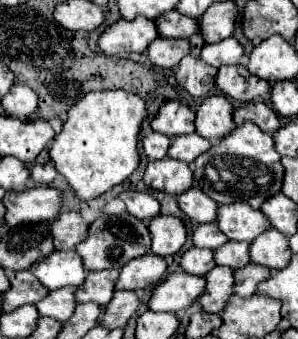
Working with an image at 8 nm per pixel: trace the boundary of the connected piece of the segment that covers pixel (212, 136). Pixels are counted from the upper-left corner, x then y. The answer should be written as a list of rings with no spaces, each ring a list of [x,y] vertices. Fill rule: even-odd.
[[[210,95],[206,97],[200,107],[196,109],[196,133],[202,135],[204,139],[216,143],[218,139],[222,139],[224,135],[228,135],[228,131],[232,131],[232,127],[236,127],[232,123],[232,103],[224,97],[224,95]]]

